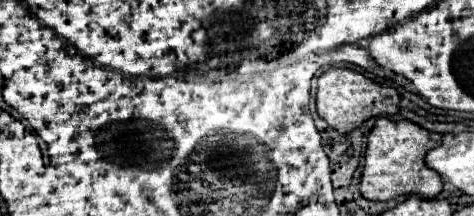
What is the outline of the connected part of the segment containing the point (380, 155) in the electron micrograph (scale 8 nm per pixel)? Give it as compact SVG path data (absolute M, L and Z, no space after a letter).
M379 118L367 140L365 170L361 178L361 194L367 200L393 200L397 196L417 194L423 198L435 198L443 190L441 176L425 164L425 154L431 148L441 146L443 136L417 126L411 120L387 120Z

